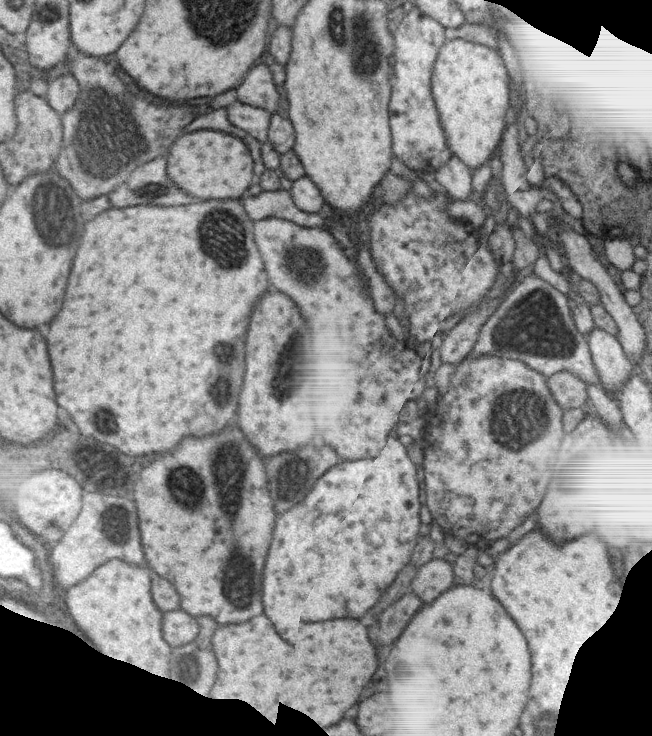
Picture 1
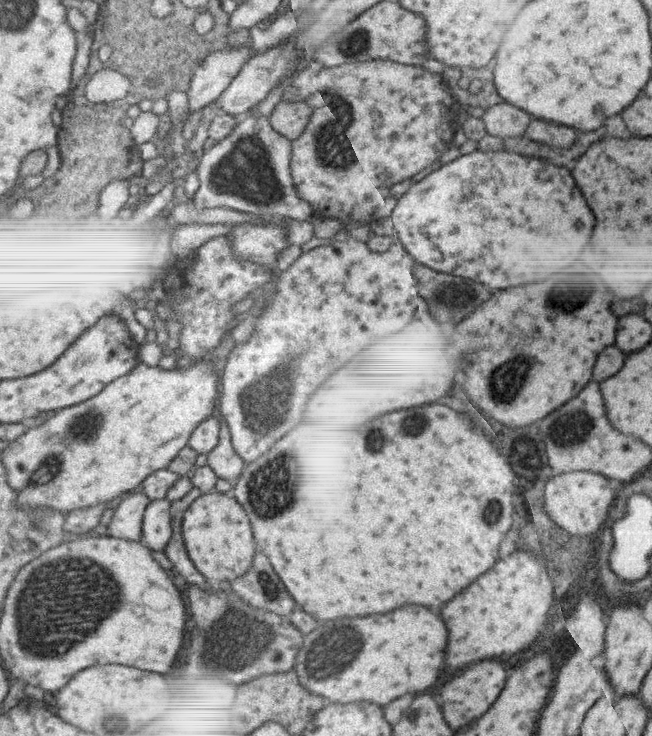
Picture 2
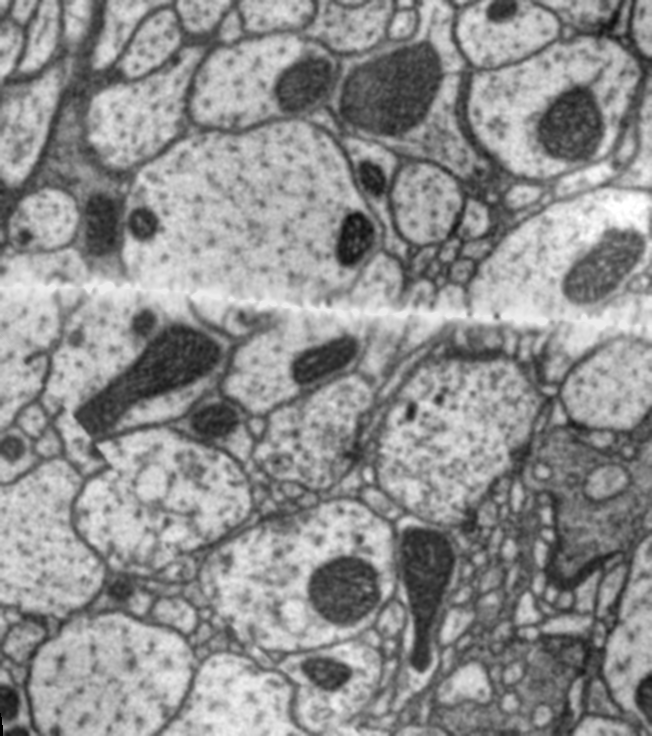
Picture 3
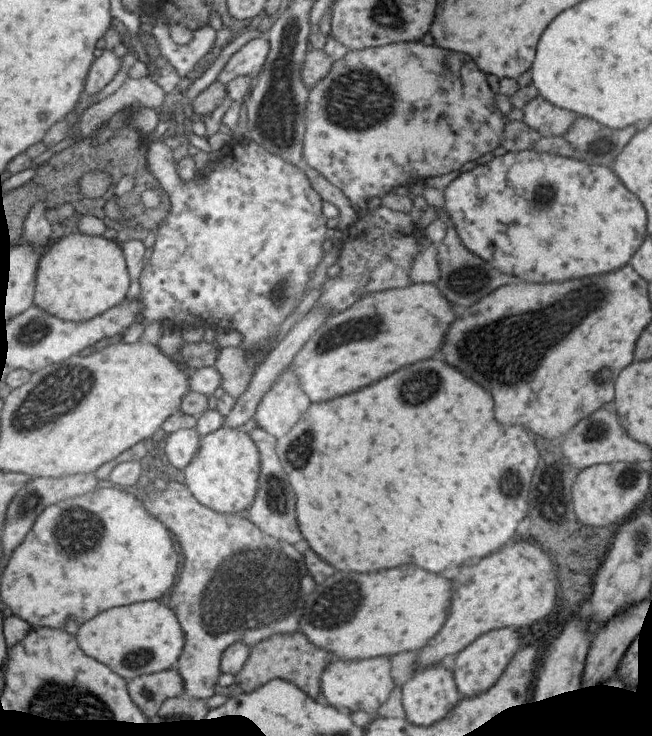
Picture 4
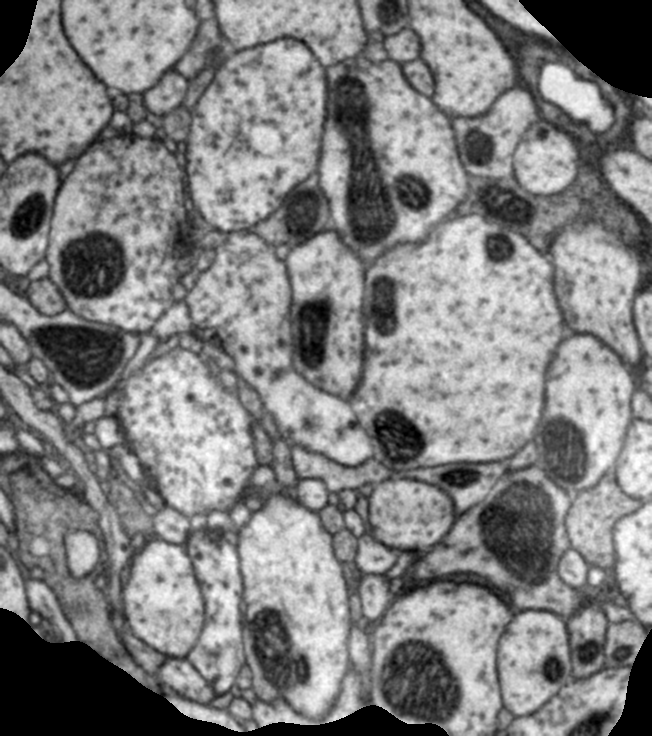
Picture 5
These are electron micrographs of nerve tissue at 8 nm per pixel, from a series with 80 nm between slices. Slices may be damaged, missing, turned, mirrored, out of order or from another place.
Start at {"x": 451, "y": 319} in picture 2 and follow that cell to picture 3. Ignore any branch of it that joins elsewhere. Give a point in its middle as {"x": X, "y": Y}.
{"x": 214, "y": 419}

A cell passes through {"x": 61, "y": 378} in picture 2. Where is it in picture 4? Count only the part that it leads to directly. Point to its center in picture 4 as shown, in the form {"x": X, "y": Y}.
{"x": 34, "y": 338}

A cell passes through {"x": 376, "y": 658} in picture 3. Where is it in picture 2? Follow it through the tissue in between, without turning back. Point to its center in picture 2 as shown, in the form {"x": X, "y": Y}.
{"x": 385, "y": 32}

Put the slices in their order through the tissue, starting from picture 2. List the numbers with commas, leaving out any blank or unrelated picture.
2, 1, 5, 3, 4

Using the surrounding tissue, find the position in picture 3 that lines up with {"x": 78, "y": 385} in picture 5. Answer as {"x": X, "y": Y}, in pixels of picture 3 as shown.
{"x": 455, "y": 556}

